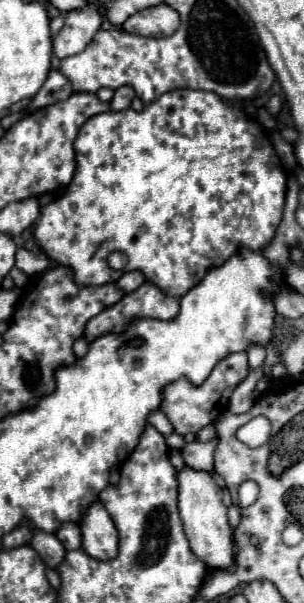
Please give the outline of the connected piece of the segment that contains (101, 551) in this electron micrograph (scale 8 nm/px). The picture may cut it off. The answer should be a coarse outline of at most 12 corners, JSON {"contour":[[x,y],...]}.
{"contour":[[93,501],[79,521],[83,549],[109,561],[117,555],[117,529]]}

